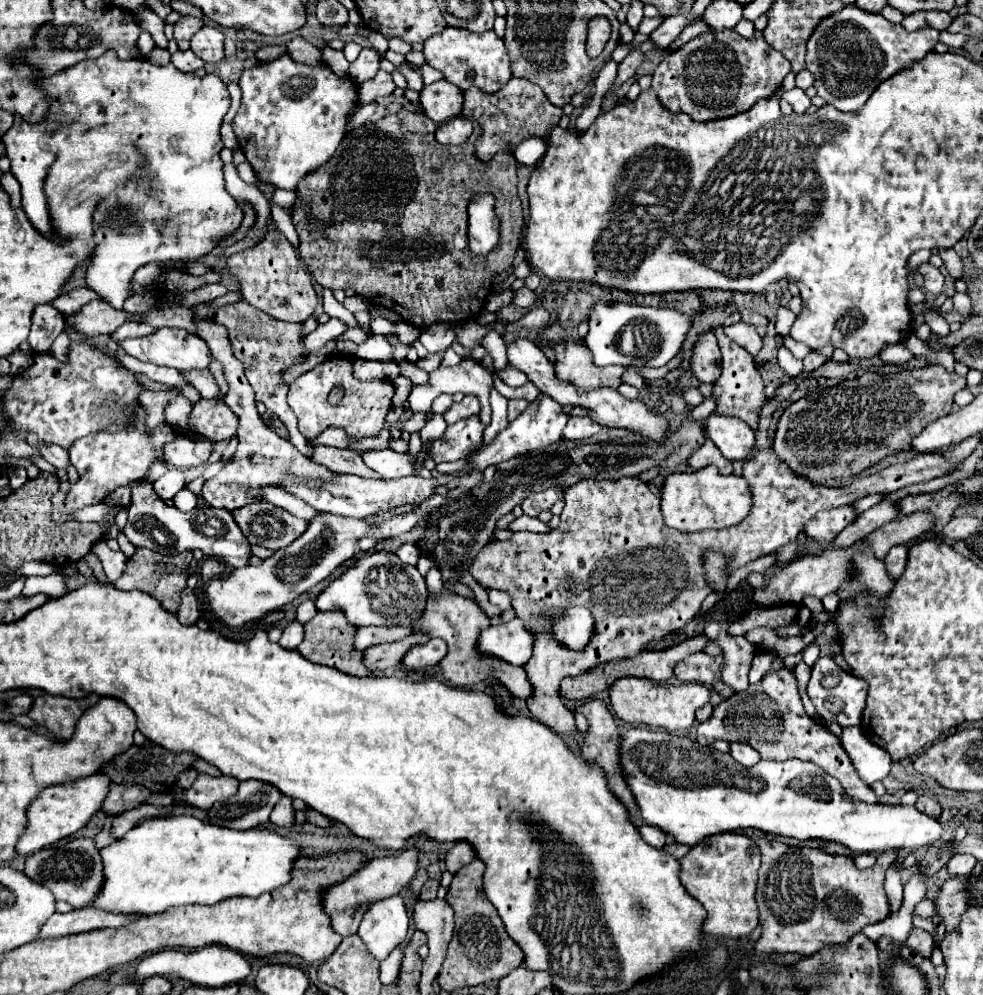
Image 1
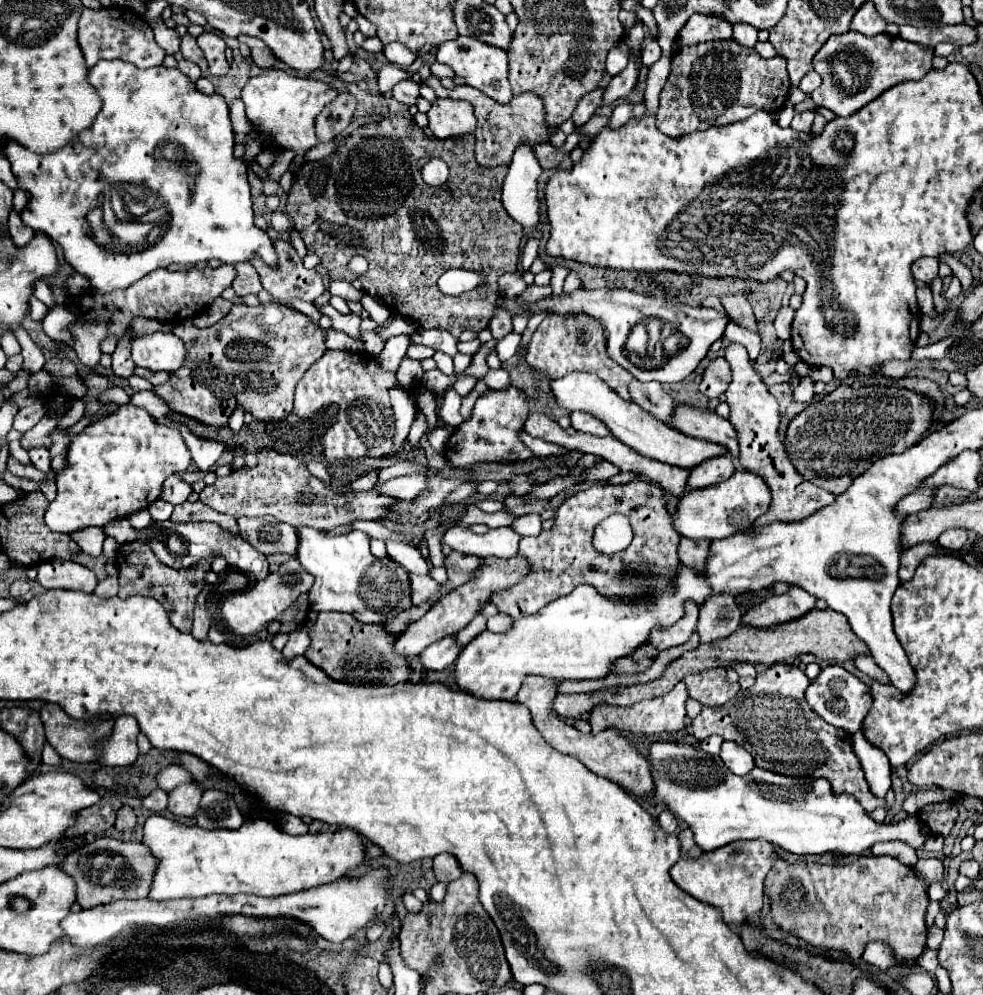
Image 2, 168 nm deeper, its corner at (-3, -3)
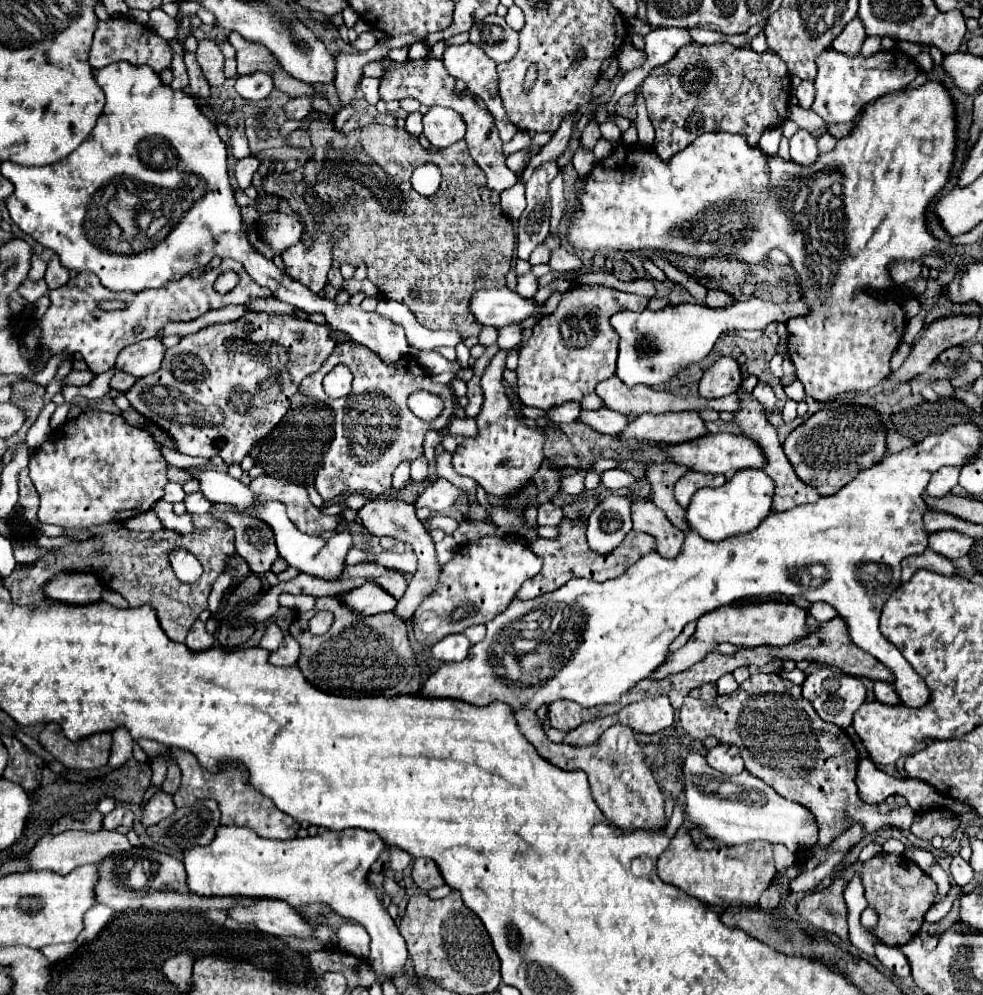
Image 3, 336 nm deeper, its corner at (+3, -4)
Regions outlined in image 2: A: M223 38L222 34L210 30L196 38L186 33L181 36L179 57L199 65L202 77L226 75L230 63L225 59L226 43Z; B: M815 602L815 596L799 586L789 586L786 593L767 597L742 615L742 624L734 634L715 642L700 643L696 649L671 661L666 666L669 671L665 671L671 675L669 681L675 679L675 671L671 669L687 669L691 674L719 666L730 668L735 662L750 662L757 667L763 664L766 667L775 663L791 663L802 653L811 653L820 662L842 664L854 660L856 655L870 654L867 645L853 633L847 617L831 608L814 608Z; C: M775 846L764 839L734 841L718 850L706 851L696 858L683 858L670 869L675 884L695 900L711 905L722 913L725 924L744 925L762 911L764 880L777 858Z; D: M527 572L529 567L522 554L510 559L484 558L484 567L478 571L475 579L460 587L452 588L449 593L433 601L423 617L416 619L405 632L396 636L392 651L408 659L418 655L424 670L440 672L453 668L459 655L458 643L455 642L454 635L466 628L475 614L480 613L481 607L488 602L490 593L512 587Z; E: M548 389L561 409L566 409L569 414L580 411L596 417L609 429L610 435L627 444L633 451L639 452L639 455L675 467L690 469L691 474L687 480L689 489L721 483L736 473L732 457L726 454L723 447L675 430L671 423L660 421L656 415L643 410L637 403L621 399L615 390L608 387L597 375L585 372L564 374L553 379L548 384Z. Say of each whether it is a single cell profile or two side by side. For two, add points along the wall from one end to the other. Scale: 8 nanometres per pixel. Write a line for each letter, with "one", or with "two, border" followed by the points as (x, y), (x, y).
A: two, border (196, 38), (196, 44), (203, 54), (210, 74)
B: two, border (814, 608), (808, 610), (800, 617), (779, 622), (776, 625), (759, 627), (742, 624)
C: one
D: two, border (453, 636), (448, 635), (432, 642), (420, 655)
E: two, border (725, 454), (709, 457), (690, 469)

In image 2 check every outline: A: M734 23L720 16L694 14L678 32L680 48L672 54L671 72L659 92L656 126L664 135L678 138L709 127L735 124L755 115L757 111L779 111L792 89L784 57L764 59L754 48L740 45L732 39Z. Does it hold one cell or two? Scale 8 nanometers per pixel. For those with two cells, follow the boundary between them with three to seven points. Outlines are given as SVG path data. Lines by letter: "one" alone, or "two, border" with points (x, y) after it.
A: two, border (731, 38), (707, 40), (697, 44), (680, 46)

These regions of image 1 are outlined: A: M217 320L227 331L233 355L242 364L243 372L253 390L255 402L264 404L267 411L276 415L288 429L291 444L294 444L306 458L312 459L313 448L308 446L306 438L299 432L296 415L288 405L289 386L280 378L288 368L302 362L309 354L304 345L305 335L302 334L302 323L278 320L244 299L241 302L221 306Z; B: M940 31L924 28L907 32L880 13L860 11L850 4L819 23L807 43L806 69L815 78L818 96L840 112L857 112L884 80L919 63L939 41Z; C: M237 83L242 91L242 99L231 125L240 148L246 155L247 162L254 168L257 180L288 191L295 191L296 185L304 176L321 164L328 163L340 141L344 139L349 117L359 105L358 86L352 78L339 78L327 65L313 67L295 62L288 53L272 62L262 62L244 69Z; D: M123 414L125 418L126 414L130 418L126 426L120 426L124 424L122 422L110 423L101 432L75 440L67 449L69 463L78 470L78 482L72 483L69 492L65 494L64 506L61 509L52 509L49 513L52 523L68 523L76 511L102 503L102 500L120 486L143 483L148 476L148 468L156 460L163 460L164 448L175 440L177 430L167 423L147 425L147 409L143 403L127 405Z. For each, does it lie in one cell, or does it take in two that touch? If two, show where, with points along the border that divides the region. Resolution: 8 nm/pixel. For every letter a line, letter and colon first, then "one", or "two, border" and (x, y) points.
A: one
B: one
C: one
D: one

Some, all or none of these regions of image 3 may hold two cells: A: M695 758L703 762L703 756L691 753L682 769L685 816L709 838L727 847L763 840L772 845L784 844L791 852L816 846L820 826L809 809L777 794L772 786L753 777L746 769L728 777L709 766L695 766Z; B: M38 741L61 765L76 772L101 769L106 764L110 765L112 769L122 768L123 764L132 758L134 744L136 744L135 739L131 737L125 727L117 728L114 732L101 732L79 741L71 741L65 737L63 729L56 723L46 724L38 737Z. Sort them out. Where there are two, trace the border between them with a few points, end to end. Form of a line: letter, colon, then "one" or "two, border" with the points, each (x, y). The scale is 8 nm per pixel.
A: one
B: two, border (112, 732), (110, 748), (108, 763)

